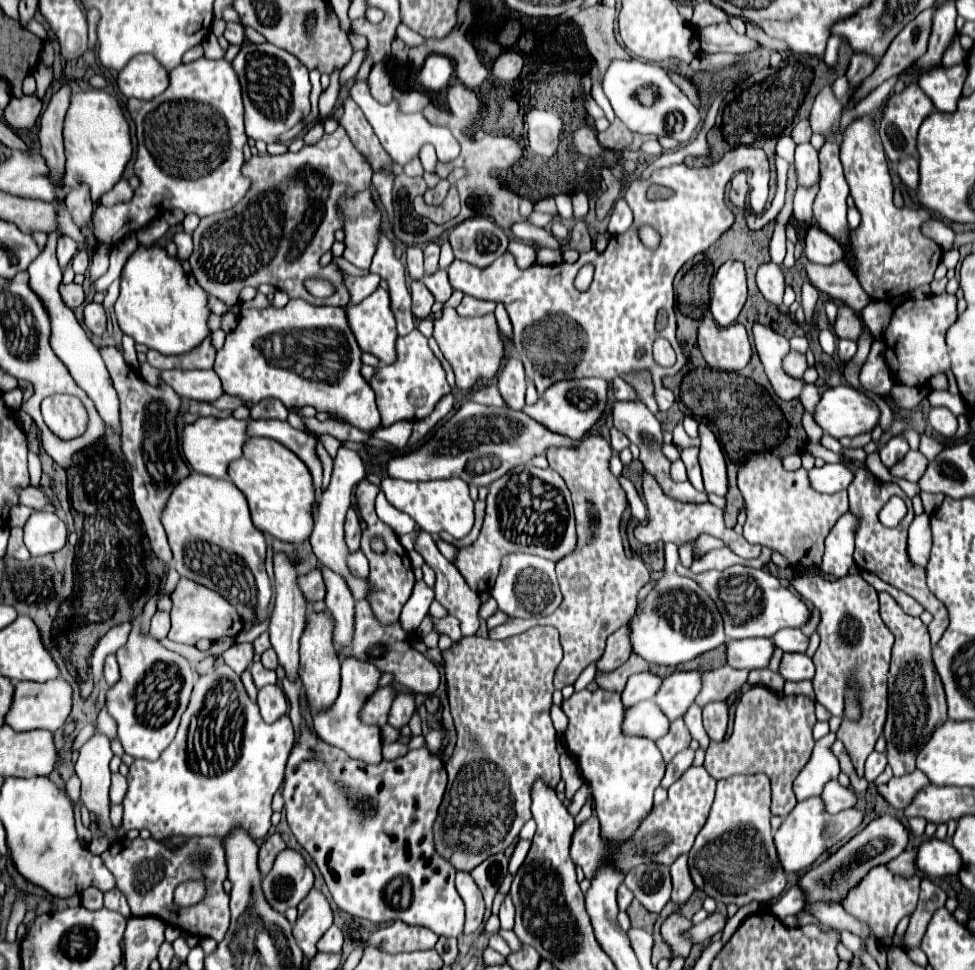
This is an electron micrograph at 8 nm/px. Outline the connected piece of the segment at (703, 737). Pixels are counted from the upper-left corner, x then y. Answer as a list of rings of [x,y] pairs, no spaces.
[[[692,705],[692,707],[688,709],[688,713],[684,715],[684,721],[686,721],[686,727],[690,729],[692,739],[696,739],[696,741],[700,743],[700,747],[706,749],[708,743],[710,743],[710,739],[708,739],[704,727],[702,727],[702,709],[700,709],[698,705]]]

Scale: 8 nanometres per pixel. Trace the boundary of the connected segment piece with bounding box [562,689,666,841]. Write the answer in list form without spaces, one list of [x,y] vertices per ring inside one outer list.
[[[584,689],[564,699],[562,711],[568,717],[568,727],[564,731],[566,749],[576,759],[584,781],[592,787],[602,833],[612,841],[630,837],[652,809],[654,791],[664,777],[666,763],[658,747],[648,738],[628,737],[622,733],[624,707],[620,703],[620,693],[604,689],[590,693]]]

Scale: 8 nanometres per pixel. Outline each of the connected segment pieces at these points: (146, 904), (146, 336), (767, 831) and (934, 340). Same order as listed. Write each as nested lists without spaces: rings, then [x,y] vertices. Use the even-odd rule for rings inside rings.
[[[120,837],[100,857],[102,857],[104,865],[116,877],[118,889],[128,899],[128,905],[130,905],[134,917],[154,915],[154,917],[162,919],[166,925],[178,927],[186,933],[196,935],[196,937],[210,937],[210,939],[214,939],[217,943],[224,939],[230,925],[230,907],[228,907],[230,895],[222,889],[222,883],[226,879],[226,857],[224,857],[224,849],[222,849],[222,843],[220,843],[220,837],[190,837],[190,839],[186,839],[186,843],[182,843],[174,851],[168,849],[160,841],[154,841],[154,839],[140,839],[140,837],[138,839],[128,839],[128,837]],[[188,879],[204,879],[204,883],[208,883],[208,895],[204,895],[204,903],[198,903],[196,907],[182,909],[182,907],[176,907],[176,903],[174,903],[174,889],[180,883],[188,881]]]
[[[138,247],[130,255],[122,271],[120,297],[116,301],[116,319],[124,335],[132,337],[136,343],[146,345],[148,349],[156,349],[162,355],[184,355],[210,335],[210,313],[212,311],[208,307],[208,293],[196,283],[194,277],[190,283],[188,273],[182,269],[182,265],[174,257],[170,257],[162,247]]]
[[[732,775],[718,781],[708,821],[688,853],[688,869],[694,885],[724,905],[736,903],[742,907],[752,899],[764,903],[782,895],[786,887],[786,873],[778,861],[772,841],[770,779],[766,775]]]
[[[950,293],[930,295],[922,301],[908,299],[894,309],[892,319],[882,335],[882,341],[886,345],[884,359],[898,385],[922,387],[930,381],[930,377],[938,373],[946,373],[950,369],[946,331],[956,321],[956,317],[958,317],[956,295]]]

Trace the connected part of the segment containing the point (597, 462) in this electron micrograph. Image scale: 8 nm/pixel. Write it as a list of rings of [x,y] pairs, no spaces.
[[[592,431],[588,437],[584,437],[578,443],[578,447],[550,447],[546,451],[546,457],[548,457],[550,467],[554,471],[558,471],[560,477],[566,481],[566,485],[572,493],[574,513],[576,513],[576,533],[578,533],[576,551],[572,551],[572,555],[566,555],[564,559],[560,559],[556,563],[556,575],[558,575],[560,589],[562,589],[562,603],[550,617],[544,617],[544,619],[508,619],[504,625],[490,629],[490,639],[506,639],[506,637],[518,635],[534,625],[556,627],[560,631],[560,645],[564,649],[564,659],[560,661],[560,665],[556,669],[554,687],[562,689],[566,685],[572,685],[590,663],[598,661],[604,653],[606,637],[632,619],[632,615],[636,613],[638,591],[650,581],[650,569],[638,555],[633,555],[631,558],[624,555],[622,537],[620,537],[620,519],[626,509],[626,493],[620,487],[618,479],[610,473],[610,457],[612,457],[610,443],[600,433]]]

